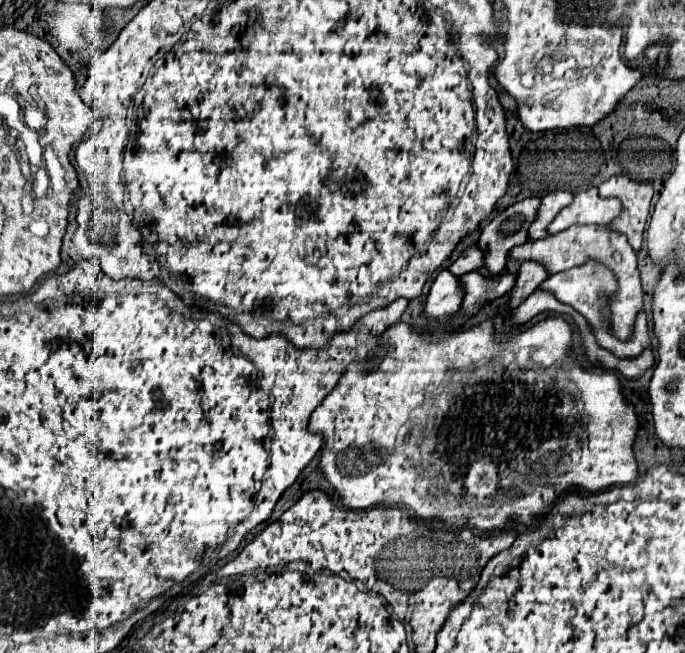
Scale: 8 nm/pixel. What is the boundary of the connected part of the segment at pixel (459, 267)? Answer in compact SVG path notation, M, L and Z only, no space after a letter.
M472 245L472 247L468 247L468 249L448 267L448 271L450 271L454 277L462 277L464 273L470 273L470 271L480 269L482 263L484 263L484 253L480 251L478 245Z

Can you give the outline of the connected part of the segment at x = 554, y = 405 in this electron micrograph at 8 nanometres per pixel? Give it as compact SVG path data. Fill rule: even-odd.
M548 317L500 341L494 333L492 318L482 325L456 331L454 335L446 329L422 335L410 331L406 323L392 325L380 341L388 345L388 353L382 357L380 365L372 371L372 367L364 367L362 363L350 363L338 385L310 417L310 431L324 435L320 469L340 497L340 503L350 509L402 505L414 517L428 523L462 517L472 529L496 531L508 527L512 521L532 525L538 513L544 513L556 497L574 487L592 493L612 485L634 483L638 479L638 467L632 455L638 429L634 407L624 399L620 381L612 371L582 369L580 363L568 355L570 341L572 329L568 329L562 317ZM442 367L447 371L443 382L441 377L436 379L434 373L442 371ZM560 369L568 381L574 381L584 391L584 417L592 427L586 429L586 439L580 439L582 429L574 397L558 391L556 371ZM418 407L416 419L412 413Z

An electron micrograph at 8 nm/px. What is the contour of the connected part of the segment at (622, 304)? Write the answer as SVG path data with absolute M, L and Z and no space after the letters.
M574 225L572 229L566 229L564 233L558 233L556 237L544 237L538 241L526 241L524 245L518 245L508 253L508 259L516 261L536 261L540 263L548 275L580 267L588 261L600 263L606 269L610 269L618 281L618 289L608 297L608 325L610 333L616 335L616 339L626 341L632 337L636 315L644 309L642 305L642 287L640 287L640 275L636 267L636 253L632 253L632 247L620 233L608 233L608 227L596 227L596 225Z

